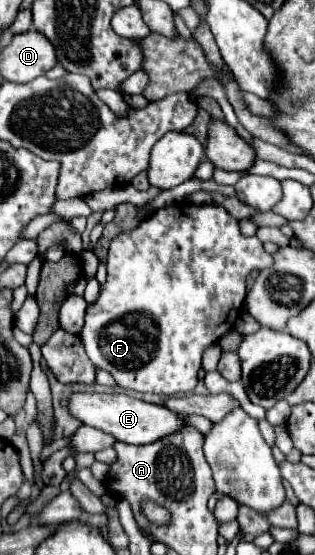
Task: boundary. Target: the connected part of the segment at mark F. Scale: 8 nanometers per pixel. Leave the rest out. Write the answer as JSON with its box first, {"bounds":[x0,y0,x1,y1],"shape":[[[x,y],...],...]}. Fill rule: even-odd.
{"bounds":[80,203,272,395],"shape":[[[176,203],[170,207],[162,207],[158,211],[154,211],[148,219],[144,219],[138,229],[128,231],[128,233],[120,233],[112,243],[110,243],[110,251],[108,251],[108,277],[106,283],[100,289],[100,295],[96,299],[94,305],[88,307],[86,311],[86,323],[84,329],[80,333],[80,339],[86,347],[86,353],[90,357],[90,361],[98,367],[108,371],[116,383],[122,389],[130,389],[130,391],[138,391],[138,393],[156,393],[156,395],[182,395],[182,393],[190,393],[194,391],[196,383],[198,383],[198,371],[200,371],[200,363],[202,363],[202,353],[206,351],[206,347],[214,345],[218,339],[222,339],[236,323],[238,315],[240,315],[240,307],[244,305],[244,297],[246,297],[246,277],[252,269],[264,269],[272,265],[272,255],[264,251],[262,241],[258,237],[246,237],[240,233],[238,221],[234,217],[230,217],[230,213],[226,213],[226,209],[222,209],[222,205],[190,205],[190,203]]]}

